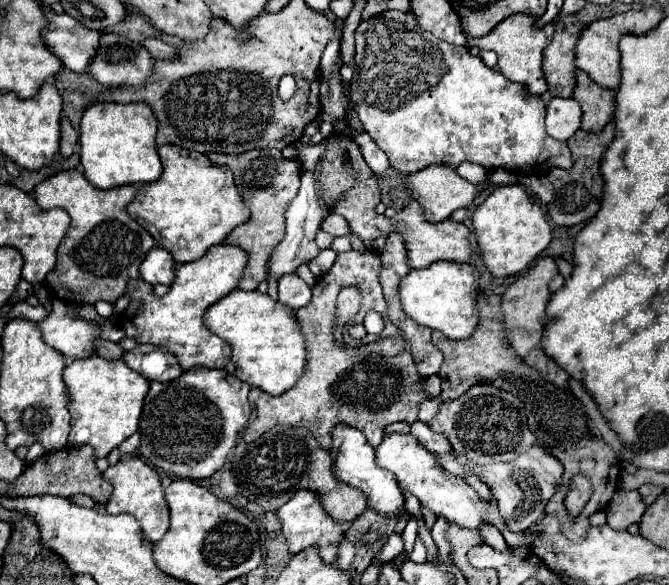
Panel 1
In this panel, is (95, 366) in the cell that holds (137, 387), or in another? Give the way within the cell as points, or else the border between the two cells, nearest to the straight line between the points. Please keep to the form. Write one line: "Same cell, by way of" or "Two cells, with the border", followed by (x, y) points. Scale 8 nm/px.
Same cell, by way of (123, 386)

